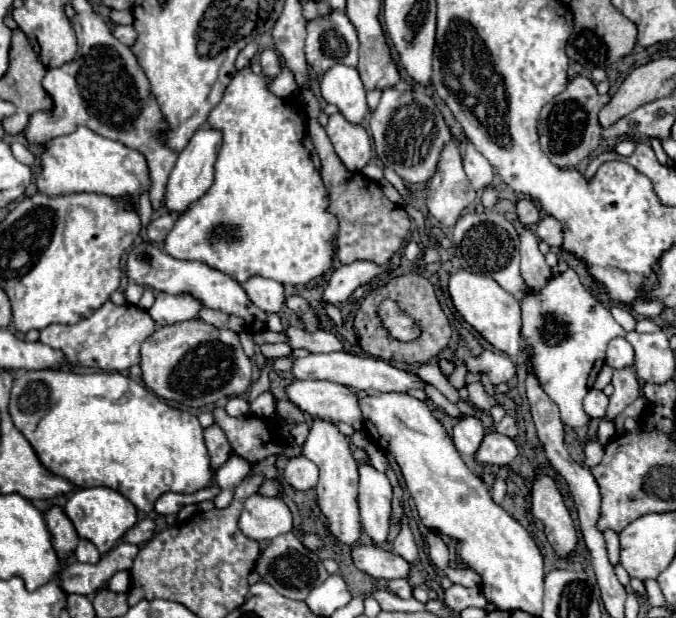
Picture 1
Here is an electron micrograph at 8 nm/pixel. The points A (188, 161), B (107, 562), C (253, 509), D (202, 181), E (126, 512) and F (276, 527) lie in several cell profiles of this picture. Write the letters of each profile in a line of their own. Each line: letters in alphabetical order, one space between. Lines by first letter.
A D
B
C F
E

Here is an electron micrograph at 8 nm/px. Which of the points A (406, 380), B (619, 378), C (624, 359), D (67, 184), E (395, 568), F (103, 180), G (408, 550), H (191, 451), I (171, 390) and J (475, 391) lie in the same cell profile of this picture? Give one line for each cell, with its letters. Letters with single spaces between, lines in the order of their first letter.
A
B
C
D F
E
G
H
I
J

